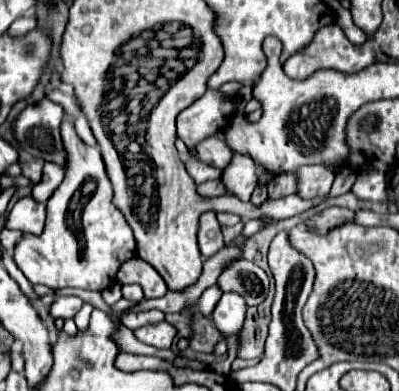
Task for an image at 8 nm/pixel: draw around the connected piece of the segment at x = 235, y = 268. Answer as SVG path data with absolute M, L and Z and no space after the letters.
M236 259L236 263L230 263L224 267L218 283L224 293L236 291L246 299L248 305L260 305L268 293L268 277L266 273L246 259Z

